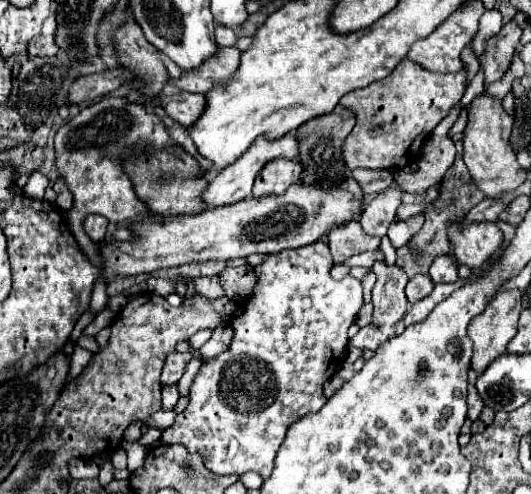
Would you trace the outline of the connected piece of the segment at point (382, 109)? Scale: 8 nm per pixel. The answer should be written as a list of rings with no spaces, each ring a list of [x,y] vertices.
[[[402,60],[394,68],[394,74],[388,74],[382,82],[372,82],[362,90],[354,90],[354,94],[346,94],[342,106],[350,106],[356,114],[356,126],[342,146],[346,166],[350,170],[394,170],[396,166],[408,164],[408,150],[410,156],[418,156],[420,144],[464,96],[464,80],[466,70],[458,74],[434,74],[414,62]]]

